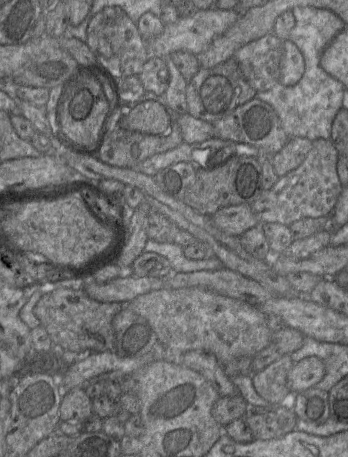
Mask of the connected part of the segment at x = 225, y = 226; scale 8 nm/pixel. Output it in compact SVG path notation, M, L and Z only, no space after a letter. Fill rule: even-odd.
M250 204L227 206L211 216L212 223L224 233L241 237L247 230L261 225Z

